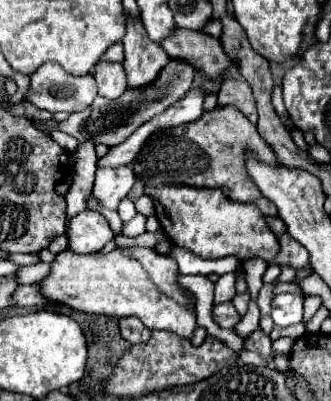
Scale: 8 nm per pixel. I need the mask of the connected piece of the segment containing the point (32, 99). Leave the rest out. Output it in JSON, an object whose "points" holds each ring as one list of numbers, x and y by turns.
{"points":[[45,63,31,75,29,91,25,99,39,109,57,111,83,111,97,95,97,85,93,75,73,77,55,63]]}

